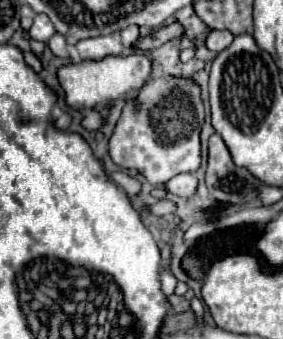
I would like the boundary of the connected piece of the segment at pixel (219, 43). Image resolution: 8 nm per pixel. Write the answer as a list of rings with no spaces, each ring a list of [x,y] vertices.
[[[212,30],[210,36],[206,38],[206,46],[212,52],[222,52],[224,48],[228,48],[232,44],[234,36],[228,30]]]

